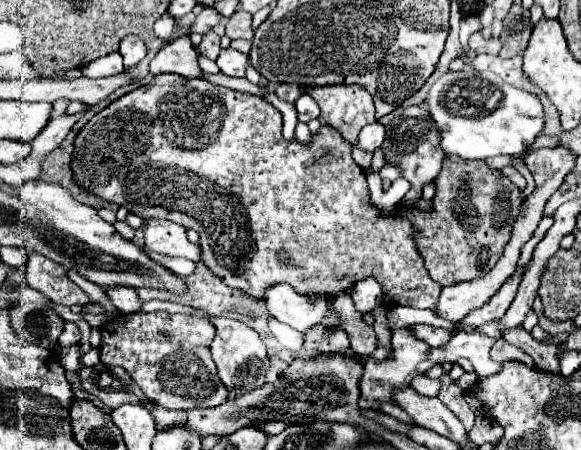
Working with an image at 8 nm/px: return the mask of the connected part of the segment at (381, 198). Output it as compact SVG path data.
M376 173L376 175L368 175L368 185L370 185L370 195L372 195L370 201L372 201L372 205L380 211L382 217L392 215L392 213L398 209L404 193L410 189L410 187L408 187L408 185L410 185L408 181L396 179L396 181L390 185L388 191L382 191L382 179L380 179L378 173Z

